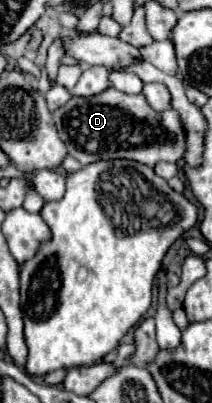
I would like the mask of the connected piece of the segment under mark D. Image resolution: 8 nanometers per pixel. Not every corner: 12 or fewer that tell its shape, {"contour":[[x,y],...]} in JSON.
{"contour":[[114,87],[54,111],[82,165],[178,163],[188,147],[176,109]]}

